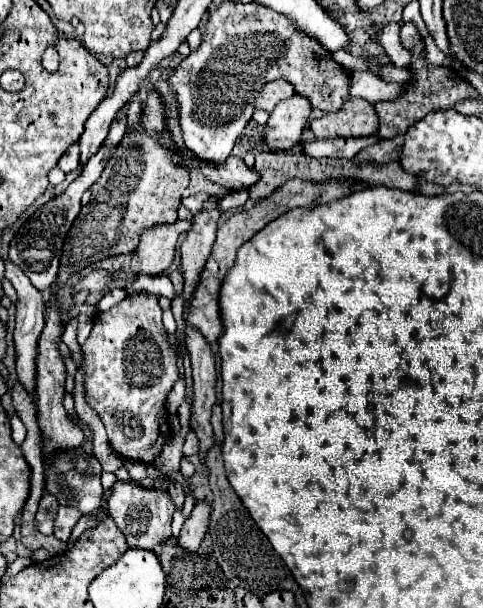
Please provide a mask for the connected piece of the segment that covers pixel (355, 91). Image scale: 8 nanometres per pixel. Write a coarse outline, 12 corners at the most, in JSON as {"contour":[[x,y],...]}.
{"contour":[[370,71],[352,73],[350,97],[376,105],[396,101],[404,83],[386,83]]}

